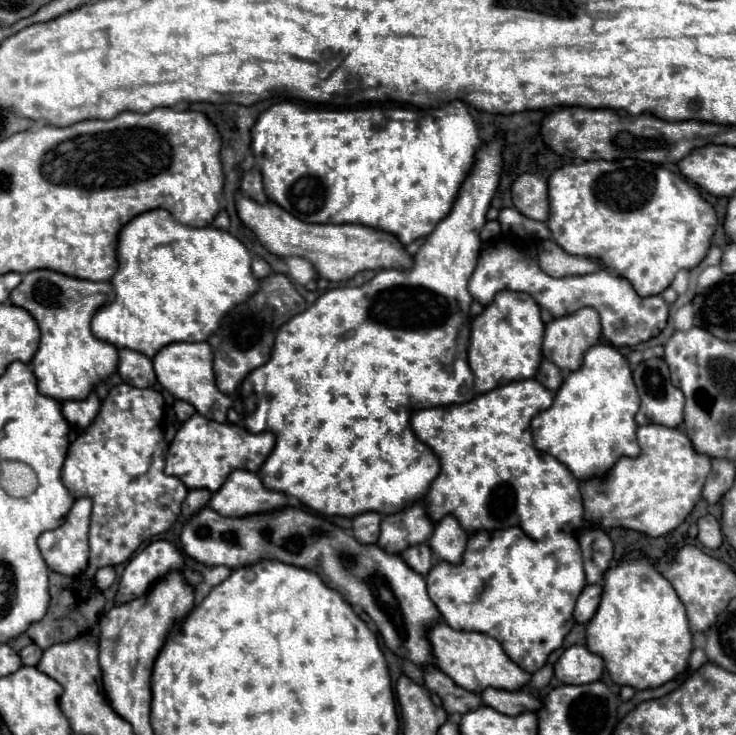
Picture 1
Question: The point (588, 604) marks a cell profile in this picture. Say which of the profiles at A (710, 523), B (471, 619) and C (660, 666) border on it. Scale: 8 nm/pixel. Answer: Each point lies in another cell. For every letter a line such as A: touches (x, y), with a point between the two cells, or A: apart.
A: apart
B: touches (575, 604)
C: touches (597, 605)

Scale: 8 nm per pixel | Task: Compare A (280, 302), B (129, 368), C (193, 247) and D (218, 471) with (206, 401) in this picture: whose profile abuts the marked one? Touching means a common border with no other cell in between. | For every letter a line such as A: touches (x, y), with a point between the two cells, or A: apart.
A: touches (213, 372)
B: touches (153, 369)
C: touches (176, 342)
D: touches (210, 418)

